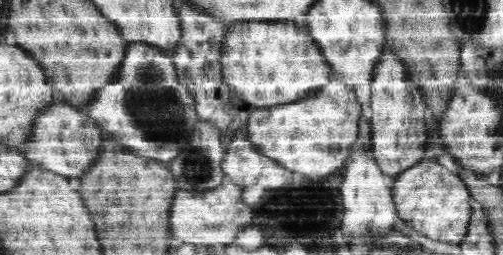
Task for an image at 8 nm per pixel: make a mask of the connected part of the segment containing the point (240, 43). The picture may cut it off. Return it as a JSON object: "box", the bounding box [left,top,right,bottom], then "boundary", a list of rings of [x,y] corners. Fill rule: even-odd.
{"box":[221,21,333,107],"boundary":[[[236,21],[232,22],[224,40],[221,59],[224,79],[253,107],[272,107],[314,96],[332,80],[333,68],[326,59],[321,45],[308,28],[298,26],[295,21]]]}

